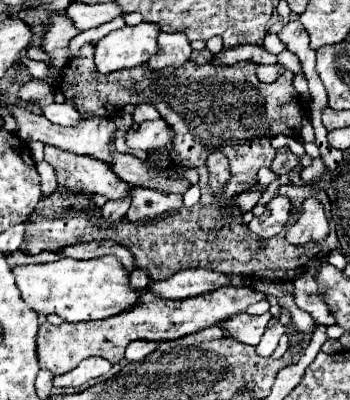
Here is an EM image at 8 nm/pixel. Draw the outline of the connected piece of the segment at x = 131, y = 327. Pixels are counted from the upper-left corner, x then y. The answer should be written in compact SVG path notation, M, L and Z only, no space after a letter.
M220 287L212 293L198 295L184 301L168 301L158 295L154 295L148 289L142 289L140 303L134 305L130 311L120 313L110 319L102 321L88 321L88 323L62 323L62 325L50 325L44 323L36 337L36 355L40 369L48 369L54 375L64 375L72 371L82 359L98 355L108 359L110 363L118 363L124 357L124 351L128 343L142 339L142 341L174 341L184 335L202 331L206 327L218 325L224 319L246 311L248 305L266 299L264 293L250 289L250 287Z

